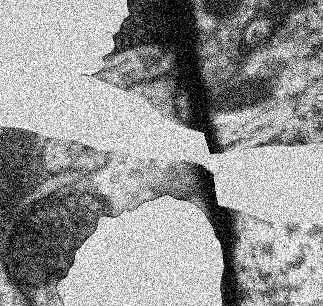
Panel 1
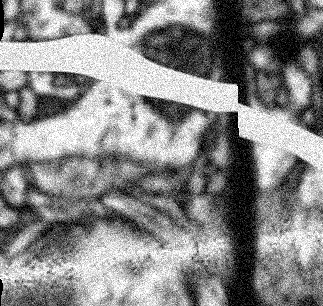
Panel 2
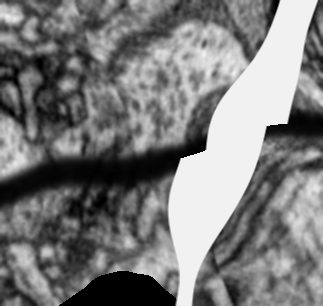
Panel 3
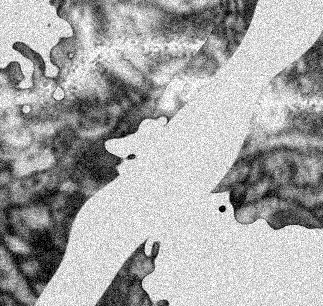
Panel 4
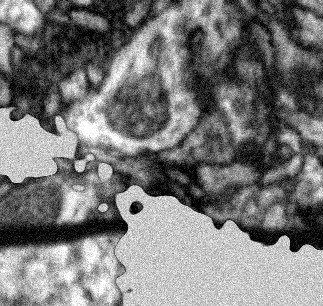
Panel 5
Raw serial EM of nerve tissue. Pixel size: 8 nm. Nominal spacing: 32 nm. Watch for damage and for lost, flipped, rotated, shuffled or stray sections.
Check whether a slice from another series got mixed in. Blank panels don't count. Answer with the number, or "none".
1

